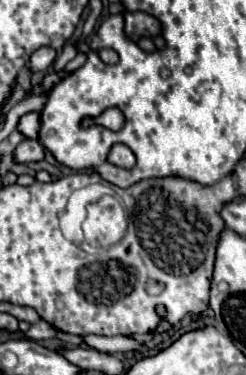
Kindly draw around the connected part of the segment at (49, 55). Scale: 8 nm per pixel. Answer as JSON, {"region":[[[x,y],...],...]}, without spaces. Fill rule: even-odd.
{"region":[[[40,47],[36,49],[32,55],[30,55],[30,61],[28,61],[28,67],[32,73],[36,71],[46,71],[56,59],[56,51],[52,47]]]}

